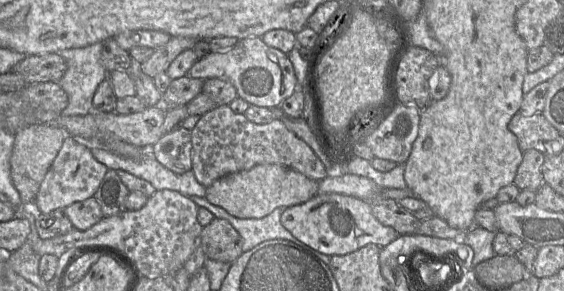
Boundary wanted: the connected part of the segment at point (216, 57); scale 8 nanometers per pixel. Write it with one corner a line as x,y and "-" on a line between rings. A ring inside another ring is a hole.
260,37
241,39
234,47
223,52
210,52
204,58
195,61
187,76
202,80
226,79
236,88
238,97
250,105
266,108
280,107
298,88
294,68
287,54
267,46
-
269,53
276,56
276,62
268,58

